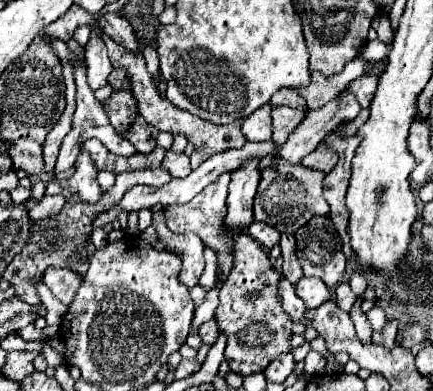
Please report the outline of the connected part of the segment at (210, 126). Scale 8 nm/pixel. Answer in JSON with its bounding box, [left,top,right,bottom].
[103,35,243,169]

